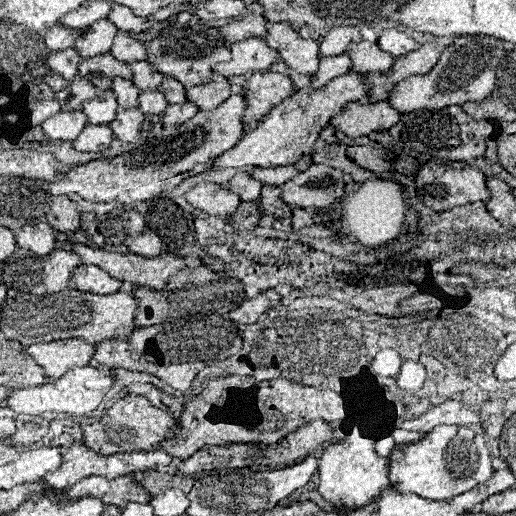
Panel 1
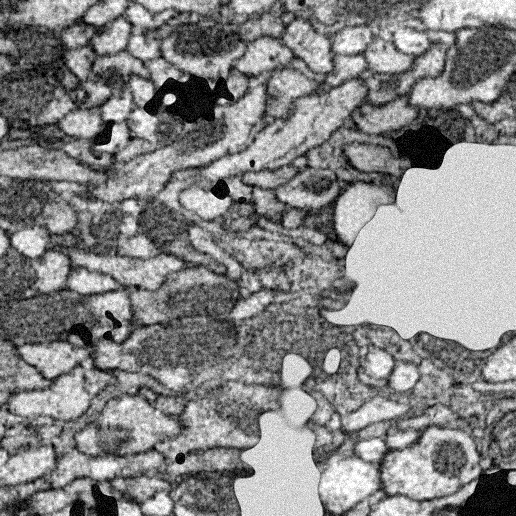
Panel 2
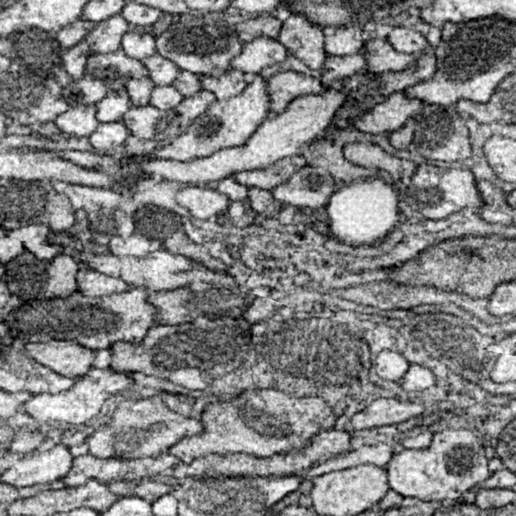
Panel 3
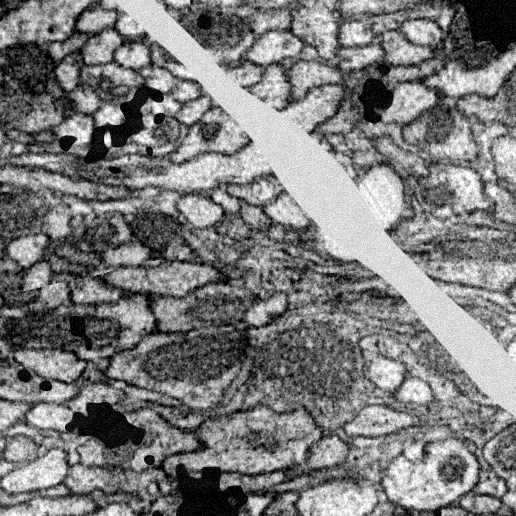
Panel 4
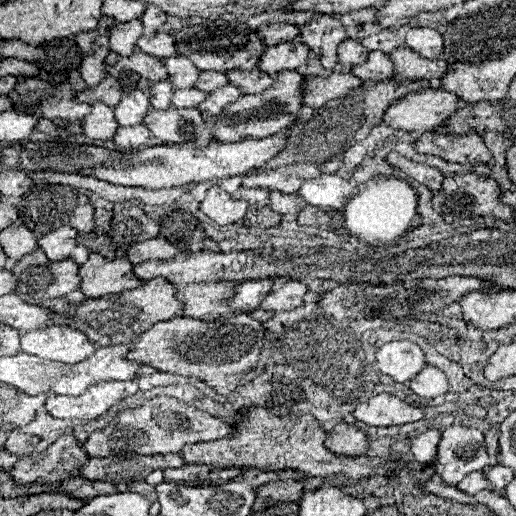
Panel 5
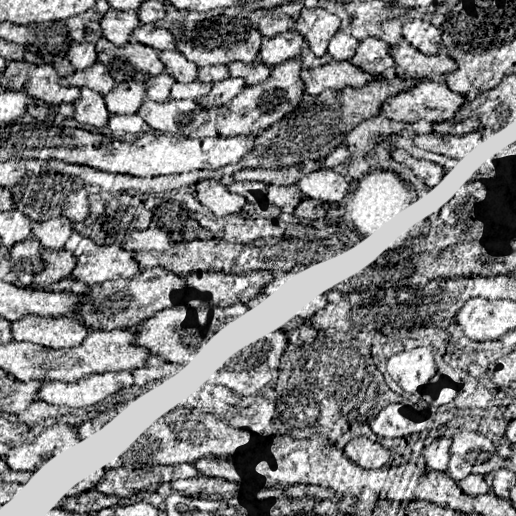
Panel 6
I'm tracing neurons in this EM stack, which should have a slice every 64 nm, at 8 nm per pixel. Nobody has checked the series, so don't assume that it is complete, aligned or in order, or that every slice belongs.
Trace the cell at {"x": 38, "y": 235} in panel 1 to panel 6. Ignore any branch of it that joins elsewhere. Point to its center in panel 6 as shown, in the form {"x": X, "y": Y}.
{"x": 53, "y": 234}

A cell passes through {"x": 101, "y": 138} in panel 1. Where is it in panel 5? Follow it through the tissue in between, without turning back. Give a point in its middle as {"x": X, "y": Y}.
{"x": 132, "y": 138}

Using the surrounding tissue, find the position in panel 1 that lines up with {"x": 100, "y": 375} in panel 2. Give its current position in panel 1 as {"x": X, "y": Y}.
{"x": 111, "y": 373}

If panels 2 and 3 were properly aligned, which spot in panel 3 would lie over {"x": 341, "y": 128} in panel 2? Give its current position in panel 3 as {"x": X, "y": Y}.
{"x": 333, "y": 126}

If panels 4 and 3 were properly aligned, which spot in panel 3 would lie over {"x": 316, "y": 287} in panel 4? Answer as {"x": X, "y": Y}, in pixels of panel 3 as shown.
{"x": 311, "y": 273}

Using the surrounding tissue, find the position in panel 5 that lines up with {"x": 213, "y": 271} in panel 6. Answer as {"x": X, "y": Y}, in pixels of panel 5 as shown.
{"x": 221, "y": 280}

